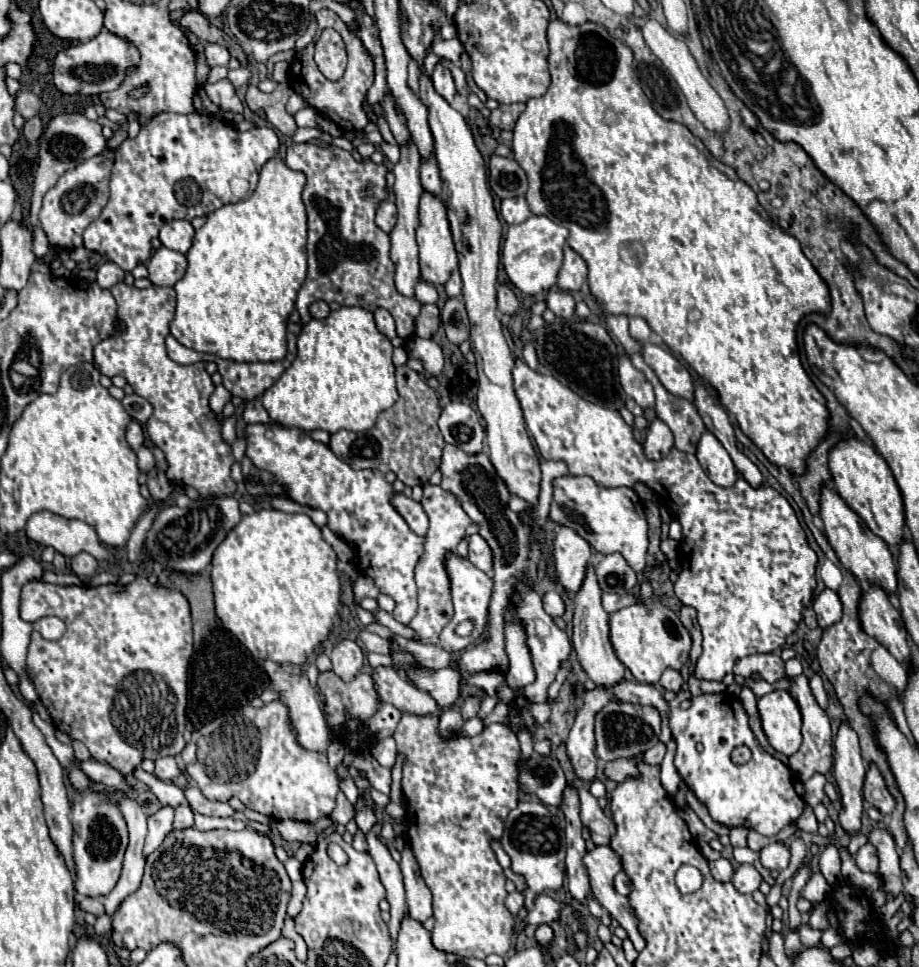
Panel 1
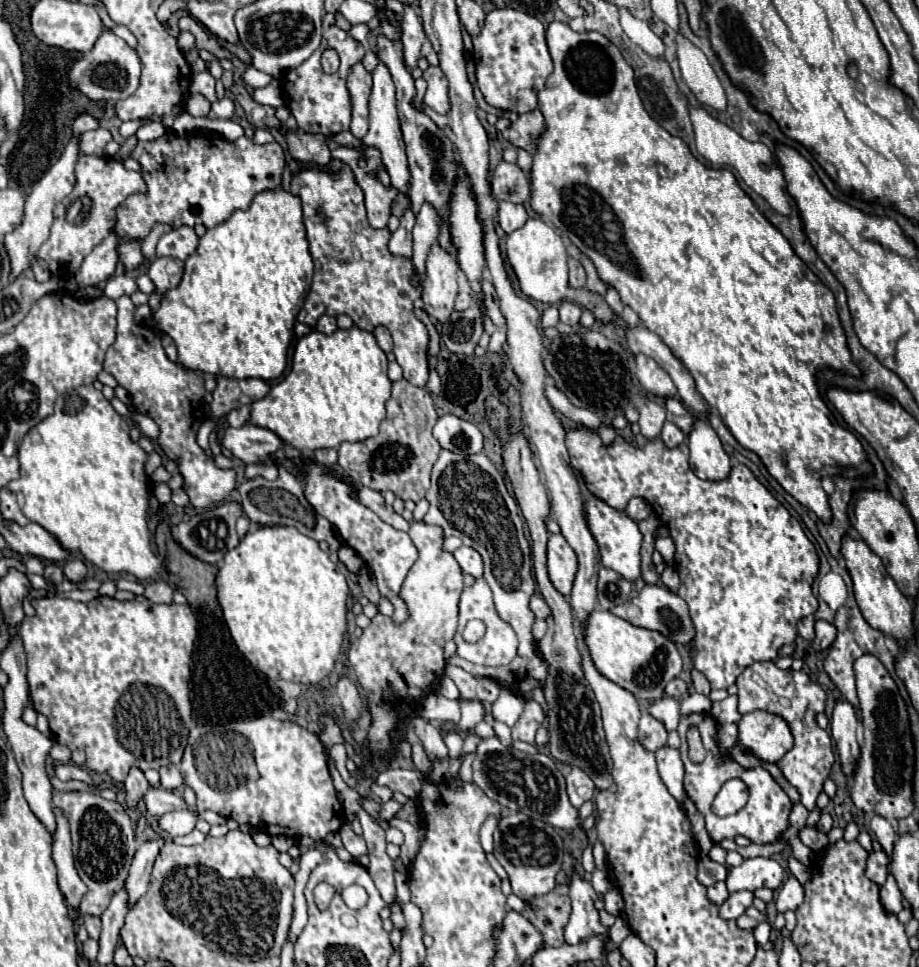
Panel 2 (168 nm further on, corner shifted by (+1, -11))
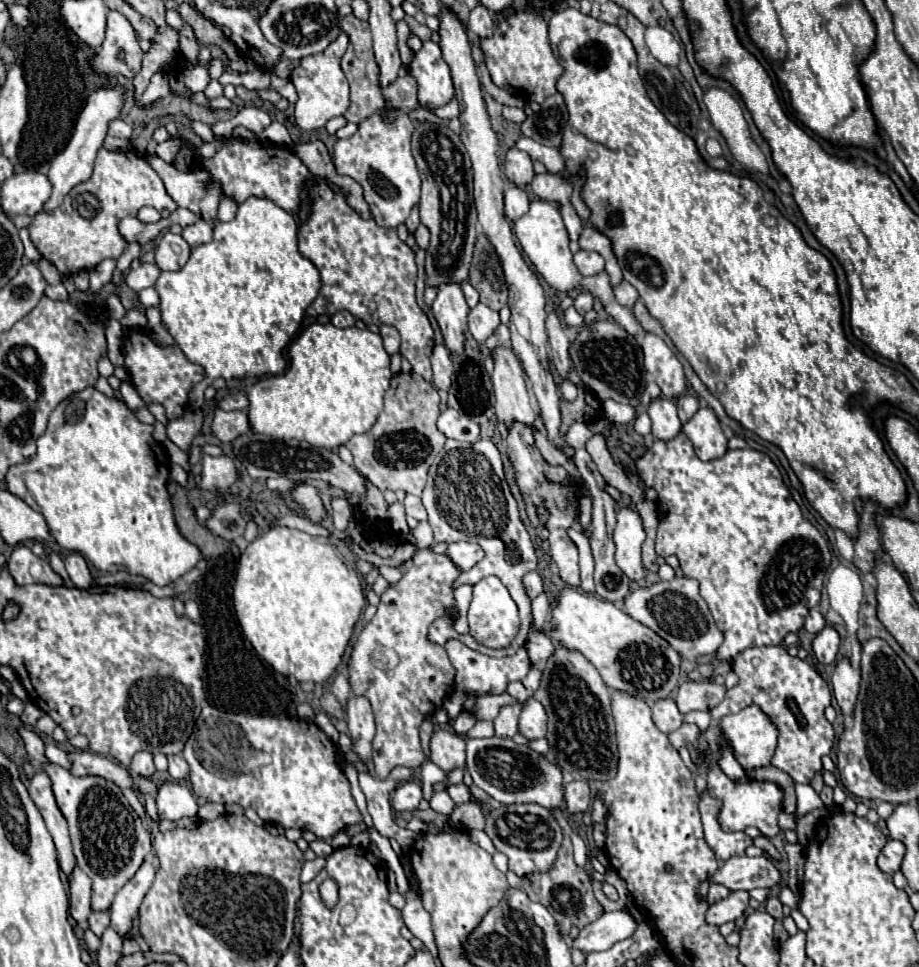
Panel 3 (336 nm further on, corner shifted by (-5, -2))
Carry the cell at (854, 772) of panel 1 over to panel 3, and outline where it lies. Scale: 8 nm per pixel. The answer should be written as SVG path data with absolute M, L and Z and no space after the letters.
M847 659L839 661L833 673L831 685L833 685L833 695L837 699L837 705L841 707L841 713L845 717L853 715L857 693L859 693L859 683L861 683L859 671L855 671Z

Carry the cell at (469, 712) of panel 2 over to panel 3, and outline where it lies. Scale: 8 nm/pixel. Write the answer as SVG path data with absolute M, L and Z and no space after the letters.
M461 711L461 715L455 719L455 723L453 723L453 729L455 731L459 731L461 735L465 735L473 725L477 723L477 719L471 715L471 713L467 713L467 711Z

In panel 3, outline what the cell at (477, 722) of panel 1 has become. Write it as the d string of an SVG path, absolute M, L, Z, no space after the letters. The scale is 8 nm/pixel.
M427 759L427 761L421 765L423 797L425 797L425 799L431 799L431 795L433 795L433 785L435 785L435 783L439 783L439 781L443 781L443 779L445 779L445 773L441 771L441 767Z

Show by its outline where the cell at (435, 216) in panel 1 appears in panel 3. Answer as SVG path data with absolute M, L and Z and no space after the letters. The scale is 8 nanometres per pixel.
M441 283L437 297L431 303L433 315L443 331L445 345L453 353L463 353L465 343L465 321L469 305L465 303L459 283Z

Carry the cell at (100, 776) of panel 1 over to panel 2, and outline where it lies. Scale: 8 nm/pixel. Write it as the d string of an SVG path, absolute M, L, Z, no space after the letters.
M59 764L55 766L55 776L61 780L61 782L67 782L67 780L81 780L85 784L93 784L93 778L89 776L89 772L85 768L79 768L75 764Z

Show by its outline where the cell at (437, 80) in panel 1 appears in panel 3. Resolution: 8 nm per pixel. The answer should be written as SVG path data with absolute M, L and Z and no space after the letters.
M425 41L423 49L415 53L409 65L409 73L419 87L419 103L425 109L441 107L453 99L453 81L447 63L441 57L441 49L433 41Z

